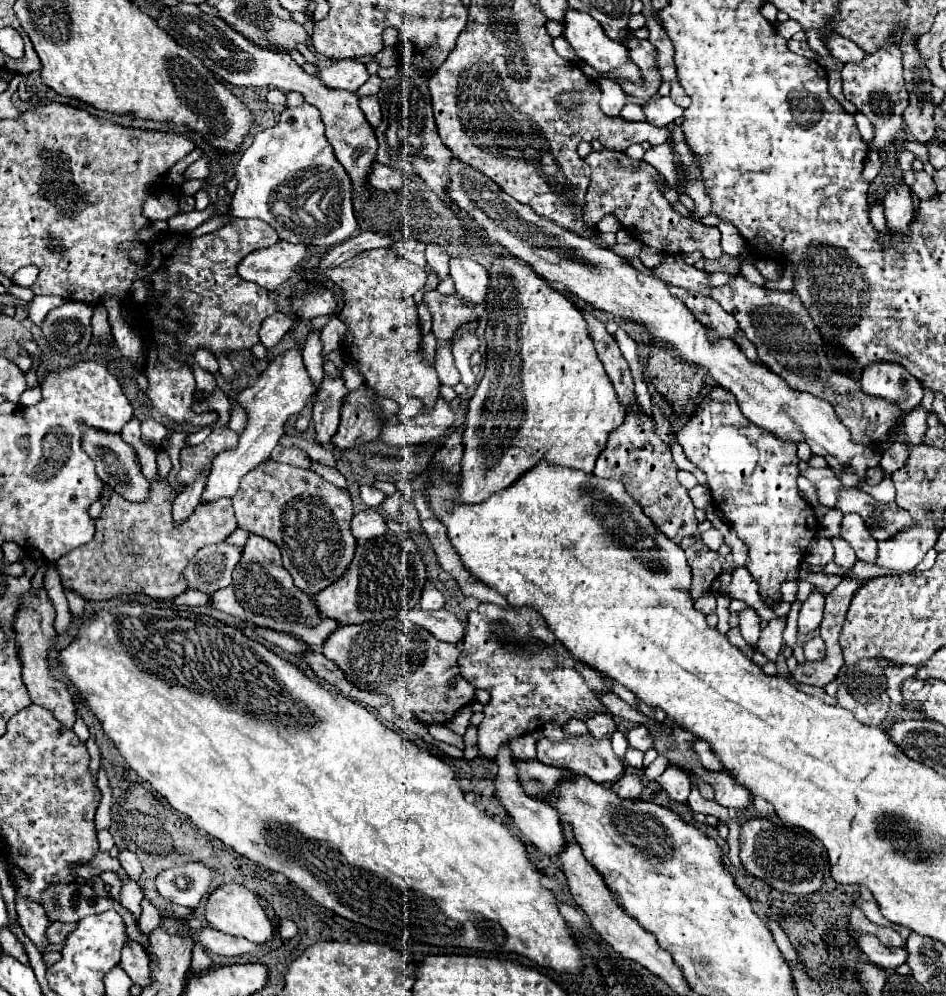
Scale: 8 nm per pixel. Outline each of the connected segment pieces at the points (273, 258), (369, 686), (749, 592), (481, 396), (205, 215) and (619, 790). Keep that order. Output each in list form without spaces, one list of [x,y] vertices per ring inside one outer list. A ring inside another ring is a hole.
[[[278,240],[278,244],[270,248],[250,252],[240,262],[238,274],[246,282],[256,282],[266,290],[274,290],[282,282],[290,280],[290,276],[300,268],[306,254],[308,248],[302,244],[290,244],[286,240]]]
[[[382,620],[382,622],[366,622],[354,626],[336,628],[322,644],[322,654],[332,660],[352,682],[356,688],[376,694],[386,694],[392,702],[392,708],[402,718],[416,718],[422,724],[446,724],[454,718],[454,714],[474,700],[474,686],[468,684],[458,670],[458,648],[456,644],[440,642],[424,628],[416,624],[402,624],[400,620]]]
[[[736,568],[736,570],[732,572],[732,582],[730,582],[728,586],[720,586],[720,588],[718,588],[718,594],[720,594],[720,596],[726,596],[726,598],[730,598],[730,600],[736,598],[736,600],[746,602],[750,608],[758,610],[759,616],[766,621],[778,617],[760,600],[758,582],[750,576],[750,572],[748,572],[746,568]]]
[[[502,254],[492,260],[490,288],[488,288],[488,296],[486,296],[486,312],[488,312],[488,324],[486,324],[486,332],[484,332],[484,338],[488,344],[486,372],[484,372],[484,378],[480,380],[474,396],[470,398],[470,404],[468,404],[470,410],[466,412],[466,422],[464,422],[464,434],[462,434],[464,456],[460,460],[460,504],[480,504],[482,500],[490,498],[492,494],[500,492],[502,488],[508,488],[510,484],[514,484],[514,480],[518,480],[518,476],[532,470],[540,460],[546,460],[548,464],[558,464],[564,468],[584,470],[586,474],[592,474],[594,462],[600,456],[600,452],[604,450],[608,434],[612,430],[616,430],[622,424],[622,420],[626,418],[626,410],[618,404],[618,394],[614,392],[614,386],[610,384],[610,378],[606,376],[606,372],[602,368],[602,362],[598,360],[598,354],[590,340],[582,312],[570,302],[568,296],[556,292],[550,284],[546,284],[546,280],[542,280],[528,264],[522,264],[522,260],[514,260],[508,254]]]
[[[208,206],[208,208],[202,210],[202,212],[194,210],[194,212],[188,212],[188,214],[176,214],[176,216],[172,216],[172,218],[168,220],[170,230],[190,232],[190,230],[194,230],[196,226],[200,226],[202,222],[206,222],[206,220],[212,216],[212,212],[214,212],[214,206]]]
[[[624,774],[618,782],[612,784],[612,790],[620,798],[638,798],[638,794],[642,792],[642,782],[636,774]]]

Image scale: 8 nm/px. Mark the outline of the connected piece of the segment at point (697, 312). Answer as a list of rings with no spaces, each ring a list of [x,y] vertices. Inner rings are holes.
[[[668,286],[670,292],[686,304],[686,308],[694,314],[694,318],[706,326],[706,330],[714,330],[716,338],[730,338],[734,340],[738,334],[738,322],[730,316],[718,302],[698,292],[690,292],[678,286]]]

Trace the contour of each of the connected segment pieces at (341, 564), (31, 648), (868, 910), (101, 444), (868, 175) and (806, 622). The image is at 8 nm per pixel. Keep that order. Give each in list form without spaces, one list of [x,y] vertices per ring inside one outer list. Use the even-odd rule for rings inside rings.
[[[262,462],[242,478],[238,492],[232,498],[232,506],[239,528],[265,537],[279,548],[284,545],[283,538],[286,534],[286,552],[282,554],[282,566],[294,578],[298,590],[302,590],[310,598],[340,580],[354,558],[356,540],[350,532],[350,494],[326,482],[316,472],[306,472],[302,468],[280,462]]]
[[[38,590],[36,596],[28,594],[18,610],[18,616],[14,620],[14,630],[16,630],[16,638],[18,638],[18,646],[20,646],[20,660],[24,666],[22,678],[24,684],[30,692],[30,698],[34,704],[40,704],[42,708],[50,710],[54,714],[56,720],[60,720],[66,728],[72,728],[74,724],[74,700],[72,694],[68,690],[68,686],[62,680],[52,678],[50,674],[50,664],[48,664],[48,654],[56,642],[56,632],[52,628],[54,622],[54,608],[46,596],[46,590]]]
[[[856,898],[856,900],[854,900],[854,906],[861,909],[871,922],[879,926],[892,926],[892,923],[882,915],[874,900],[864,901],[862,898]]]
[[[86,432],[86,440],[82,442],[82,448],[96,462],[96,472],[116,494],[120,494],[128,502],[148,500],[150,482],[144,478],[144,474],[136,464],[136,450],[130,444],[126,444],[118,434],[106,436],[106,432]]]
[[[870,151],[868,155],[862,176],[866,182],[870,183],[880,173],[882,162],[877,152]]]
[[[812,592],[804,602],[800,616],[798,616],[798,632],[810,636],[818,630],[824,614],[824,596],[820,592]]]

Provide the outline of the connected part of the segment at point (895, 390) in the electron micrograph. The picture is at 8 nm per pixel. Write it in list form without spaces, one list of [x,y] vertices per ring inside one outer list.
[[[872,364],[862,372],[860,386],[868,396],[884,398],[896,404],[902,418],[920,406],[924,398],[922,384],[898,364]]]

